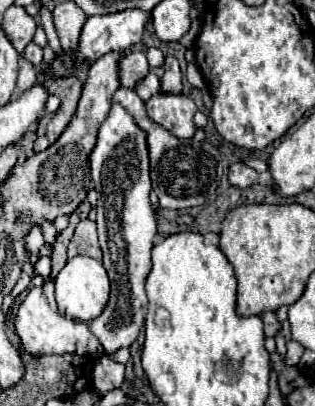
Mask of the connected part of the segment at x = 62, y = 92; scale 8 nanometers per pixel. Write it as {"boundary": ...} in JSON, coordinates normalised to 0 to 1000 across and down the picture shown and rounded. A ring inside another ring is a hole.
{"boundary":[[[143,177],[117,180],[117,202],[143,209],[156,227],[181,234],[194,244],[194,259],[181,268],[181,278],[168,283],[162,303],[143,303],[143,328],[117,333],[111,352],[105,352],[105,377],[130,377],[143,372],[156,357],[168,357],[181,347],[181,337],[194,337],[194,328],[206,323],[206,313],[219,308],[225,288],[244,273],[244,254],[257,239],[257,219],[263,204],[244,190],[213,190],[213,195],[162,195]]]}

